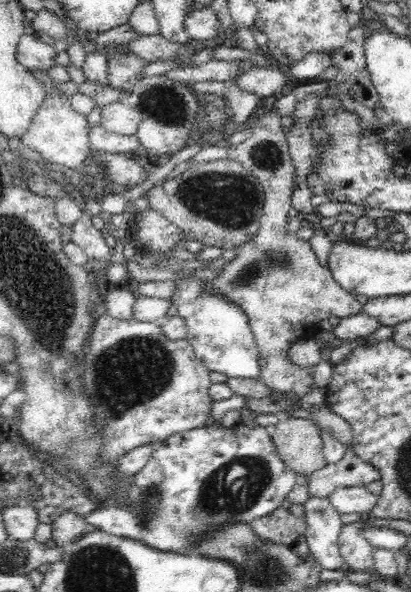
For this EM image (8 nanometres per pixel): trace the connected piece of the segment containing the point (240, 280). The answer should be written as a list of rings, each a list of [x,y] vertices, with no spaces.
[[[271,113],[259,116],[257,124],[253,127],[250,137],[231,149],[230,159],[239,161],[241,165],[252,173],[265,190],[265,205],[259,225],[259,231],[248,243],[244,243],[236,252],[237,257],[229,261],[226,267],[214,277],[208,280],[207,285],[211,293],[219,293],[225,297],[230,304],[238,305],[242,312],[250,320],[250,327],[253,331],[260,360],[260,379],[262,383],[272,390],[279,392],[292,391],[297,395],[304,395],[310,391],[313,385],[313,374],[315,368],[306,366],[300,367],[290,361],[287,357],[288,348],[303,338],[320,335],[318,326],[321,321],[329,320],[331,317],[338,317],[340,320],[348,318],[363,311],[362,303],[359,303],[346,289],[342,289],[336,283],[335,276],[330,268],[320,264],[312,245],[309,241],[300,240],[286,229],[289,219],[288,213],[292,209],[291,195],[293,187],[293,175],[296,169],[289,153],[287,137],[280,126],[280,116]]]

